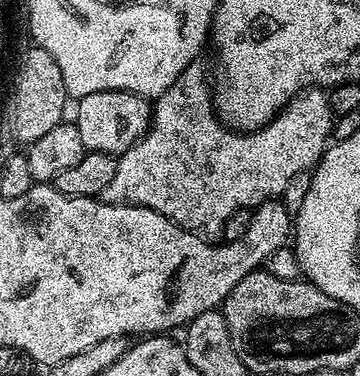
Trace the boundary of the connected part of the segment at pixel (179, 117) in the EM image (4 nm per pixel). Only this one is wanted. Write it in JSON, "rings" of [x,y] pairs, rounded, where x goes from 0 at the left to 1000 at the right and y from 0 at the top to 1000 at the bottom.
{"rings":[[[547,162],[517,173],[517,184],[506,184],[506,194],[494,194],[483,226],[472,226],[472,237],[461,237],[461,247],[431,255],[428,271],[422,274],[422,314],[411,332],[411,351],[406,351],[375,386],[361,396],[350,396],[344,410],[325,420],[322,436],[328,439],[328,449],[317,460],[317,473],[306,481],[306,492],[294,492],[294,503],[283,503],[283,513],[272,527],[283,540],[367,540],[378,551],[428,556],[439,566],[450,566],[464,582],[481,582],[494,601],[581,630],[578,625],[608,628],[619,617],[628,585],[633,585],[650,564],[706,556],[744,529],[781,521],[792,508],[794,492],[800,492],[817,471],[864,452],[908,399],[919,359],[928,348],[928,309],[917,290],[911,242],[886,231],[858,231],[814,258],[786,293],[781,293],[739,335],[700,351],[656,351],[644,340],[614,327],[611,316],[600,309],[594,253],[583,239],[583,189],[578,210],[578,189],[564,178],[561,168],[564,165]]]}

